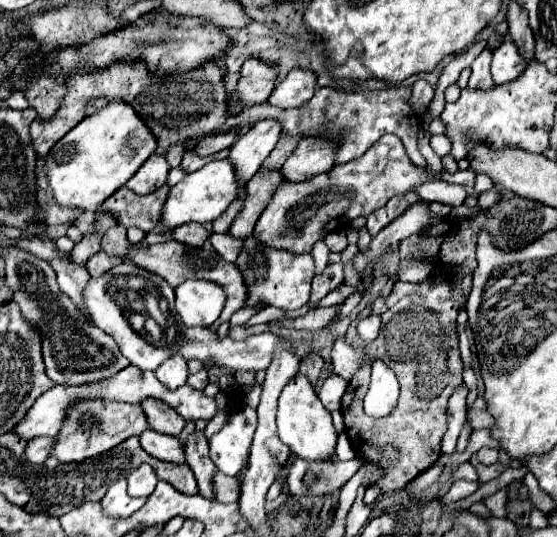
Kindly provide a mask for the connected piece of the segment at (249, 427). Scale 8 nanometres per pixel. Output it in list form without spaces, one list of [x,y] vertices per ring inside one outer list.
[[[239,404],[231,410],[225,426],[211,436],[211,460],[217,470],[227,476],[237,476],[247,464],[247,448],[257,428],[257,412],[247,404]]]

